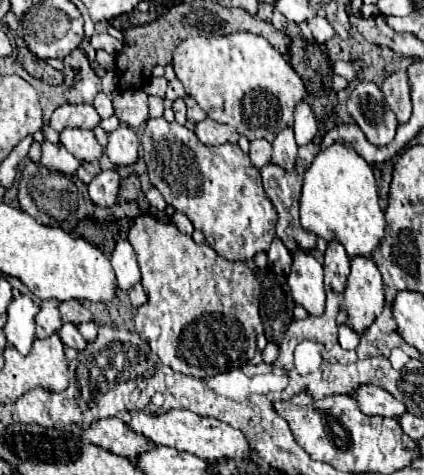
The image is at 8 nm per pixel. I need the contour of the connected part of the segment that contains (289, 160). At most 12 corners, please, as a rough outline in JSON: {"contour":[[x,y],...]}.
{"contour":[[292,127],[274,139],[272,163],[292,171],[298,145]]}

